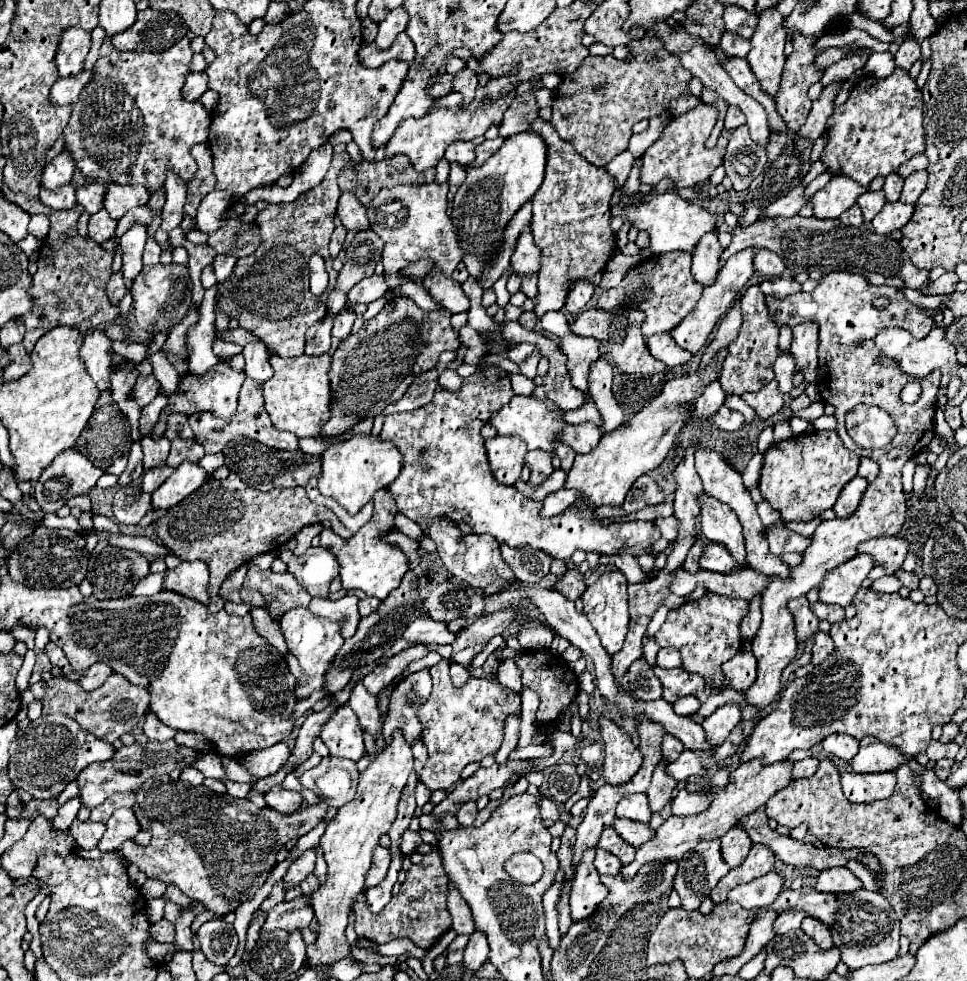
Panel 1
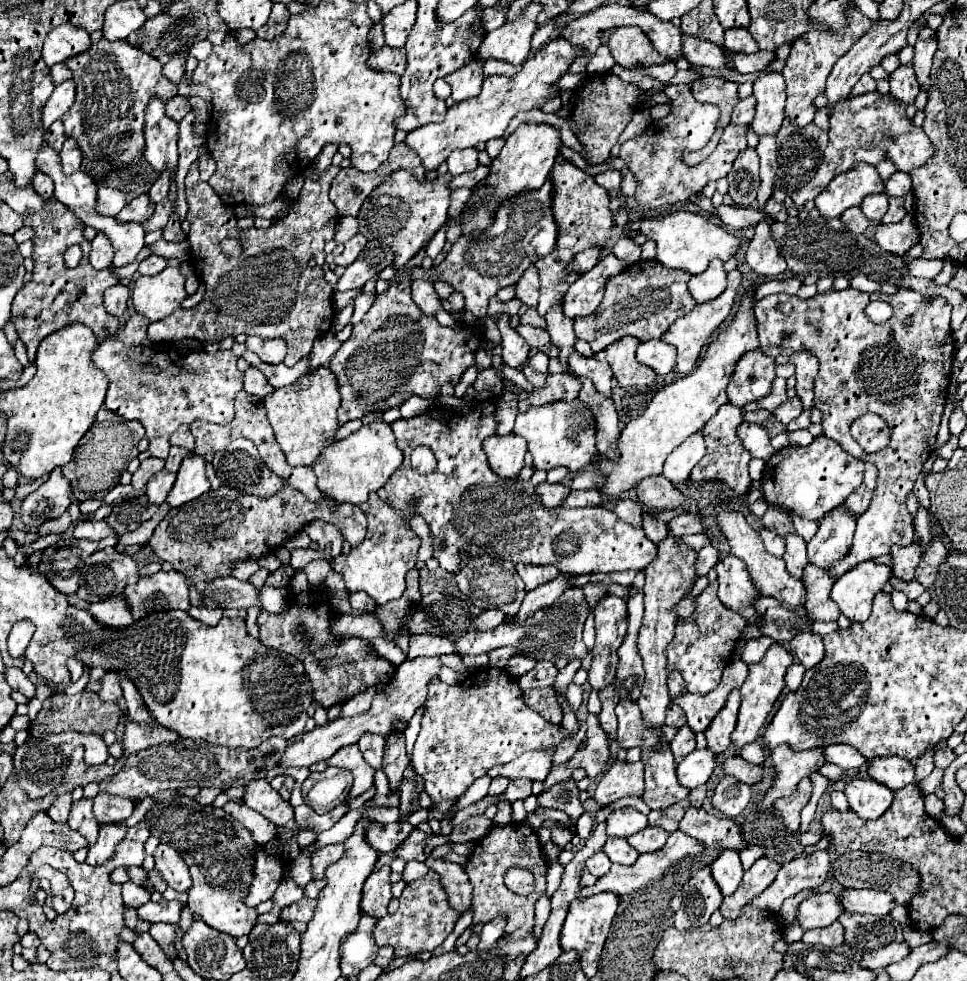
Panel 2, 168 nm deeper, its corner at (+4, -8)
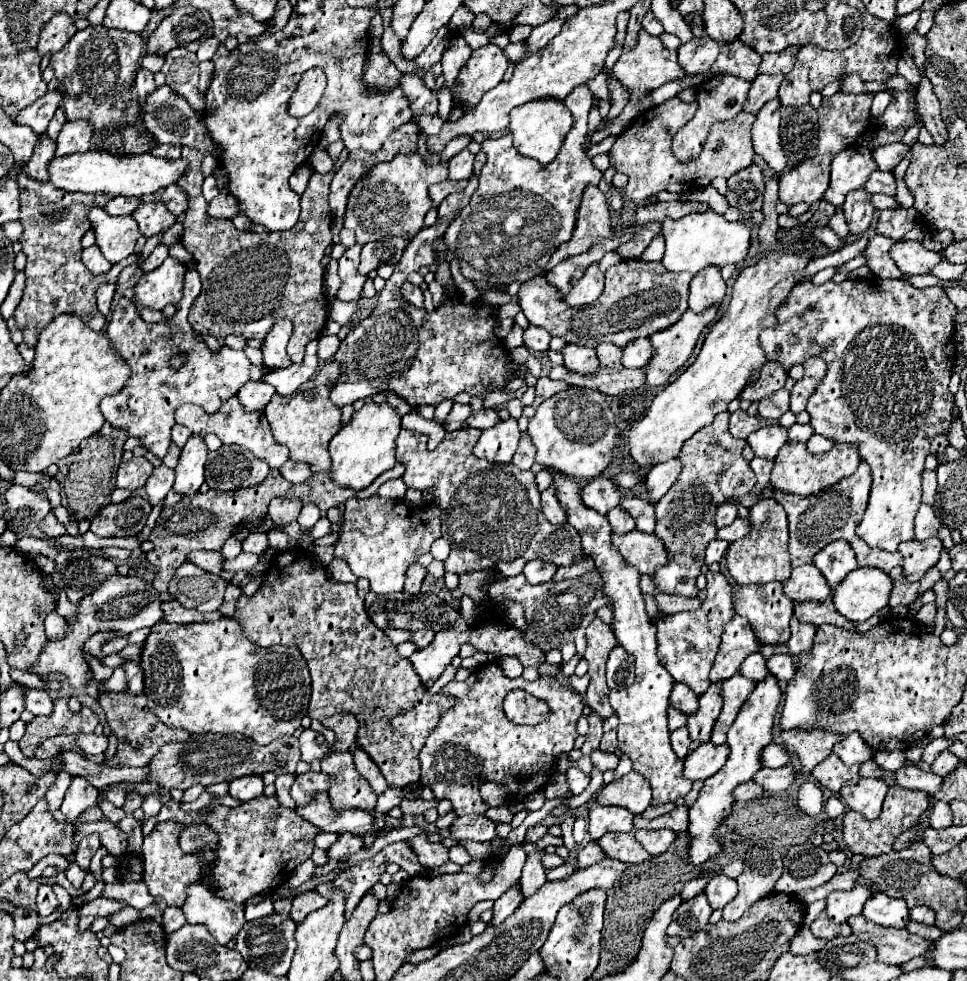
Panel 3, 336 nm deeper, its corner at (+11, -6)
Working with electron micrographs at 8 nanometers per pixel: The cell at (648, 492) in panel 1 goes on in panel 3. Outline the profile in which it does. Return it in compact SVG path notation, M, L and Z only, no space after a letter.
M614 507L608 511L608 521L612 525L612 531L622 535L622 533L628 533L634 529L634 519L622 509L622 507Z

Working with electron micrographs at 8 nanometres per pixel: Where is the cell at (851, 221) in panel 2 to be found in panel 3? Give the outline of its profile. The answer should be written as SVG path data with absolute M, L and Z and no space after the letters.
M864 189L848 193L842 209L844 209L846 221L848 221L850 233L854 233L854 235L862 235L874 219L874 207L870 201L870 193Z

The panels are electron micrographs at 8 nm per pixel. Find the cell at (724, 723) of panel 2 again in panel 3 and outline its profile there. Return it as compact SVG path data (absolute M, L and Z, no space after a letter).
M734 675L732 679L724 681L722 685L722 699L724 699L724 707L722 707L722 713L716 721L716 727L712 731L712 743L716 745L724 745L726 743L726 733L728 729L732 727L740 707L744 705L744 701L748 699L748 695L754 691L756 687L756 681L754 679L748 679L744 675Z

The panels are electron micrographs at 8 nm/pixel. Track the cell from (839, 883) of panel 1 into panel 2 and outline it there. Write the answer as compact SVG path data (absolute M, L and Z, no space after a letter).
M843 889L839 893L841 905L849 913L873 913L873 915L887 915L893 903L893 897L883 891L875 889Z

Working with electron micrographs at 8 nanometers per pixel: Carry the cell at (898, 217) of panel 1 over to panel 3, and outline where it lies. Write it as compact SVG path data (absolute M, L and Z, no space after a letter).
M898 241L890 249L890 257L902 273L910 275L930 275L930 269L942 261L940 253L928 251L916 241Z

